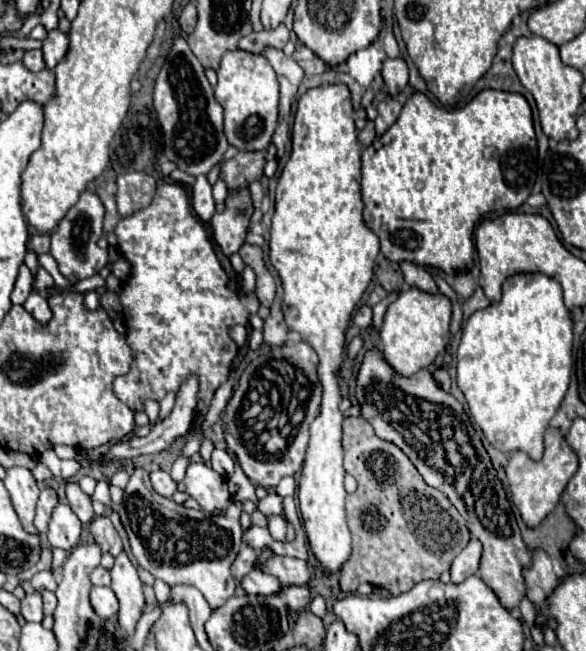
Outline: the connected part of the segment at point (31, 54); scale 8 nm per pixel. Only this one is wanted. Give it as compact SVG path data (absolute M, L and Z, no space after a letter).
M26 50L22 64L32 70L32 72L40 72L44 68L44 58L42 58L42 50Z

